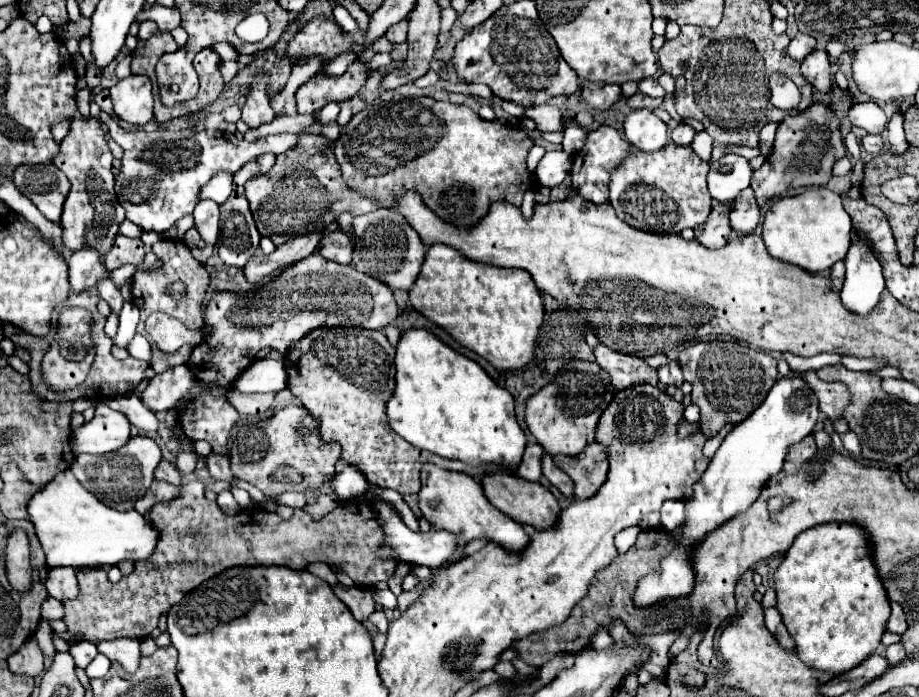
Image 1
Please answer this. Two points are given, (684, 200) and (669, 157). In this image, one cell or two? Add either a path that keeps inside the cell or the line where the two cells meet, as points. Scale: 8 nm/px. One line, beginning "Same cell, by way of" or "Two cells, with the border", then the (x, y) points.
Same cell, by way of (677, 169)

